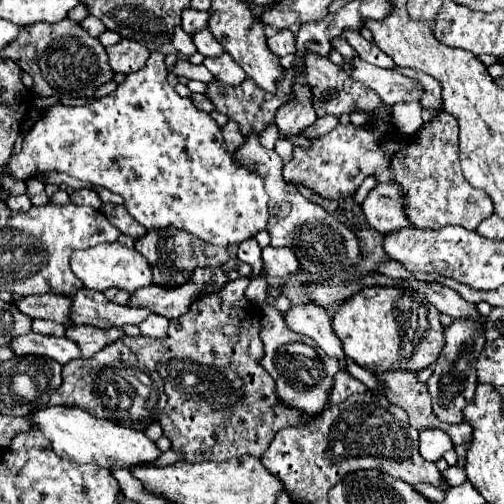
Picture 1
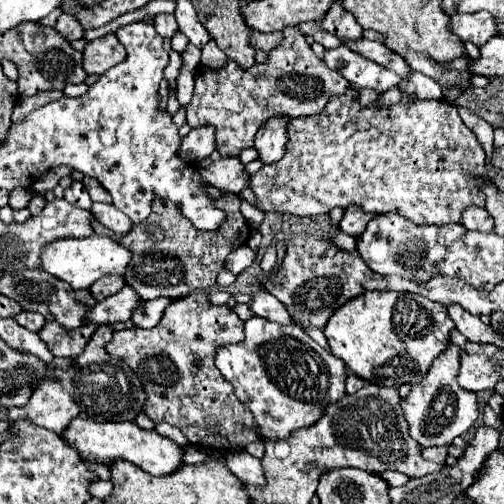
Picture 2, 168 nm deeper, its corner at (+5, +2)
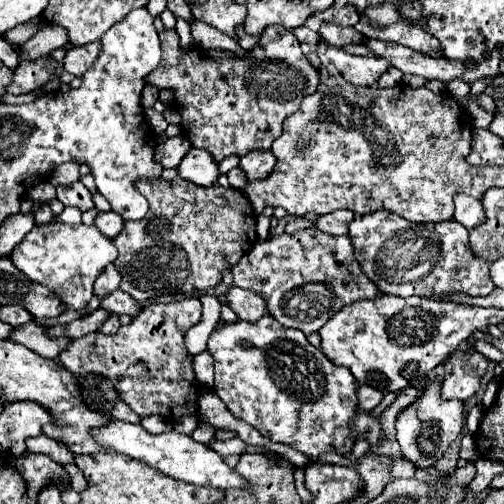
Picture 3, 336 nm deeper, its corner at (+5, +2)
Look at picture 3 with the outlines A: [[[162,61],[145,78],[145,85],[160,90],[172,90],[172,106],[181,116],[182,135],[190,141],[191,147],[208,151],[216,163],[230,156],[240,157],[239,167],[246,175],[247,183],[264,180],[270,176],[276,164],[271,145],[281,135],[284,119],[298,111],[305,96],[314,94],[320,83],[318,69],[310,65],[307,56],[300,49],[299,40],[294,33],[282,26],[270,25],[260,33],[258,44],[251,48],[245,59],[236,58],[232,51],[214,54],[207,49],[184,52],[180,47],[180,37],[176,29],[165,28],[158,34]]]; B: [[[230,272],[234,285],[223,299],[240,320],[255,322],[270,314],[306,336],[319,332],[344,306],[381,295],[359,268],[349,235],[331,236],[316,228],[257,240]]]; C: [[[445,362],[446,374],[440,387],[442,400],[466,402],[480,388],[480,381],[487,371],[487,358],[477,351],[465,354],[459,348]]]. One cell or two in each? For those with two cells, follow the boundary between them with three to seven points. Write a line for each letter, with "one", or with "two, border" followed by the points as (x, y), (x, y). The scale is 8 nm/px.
A: two, border (270, 150), (252, 150), (240, 157)
B: two, border (234, 285), (254, 291), (265, 302), (265, 310), (268, 313)
C: one

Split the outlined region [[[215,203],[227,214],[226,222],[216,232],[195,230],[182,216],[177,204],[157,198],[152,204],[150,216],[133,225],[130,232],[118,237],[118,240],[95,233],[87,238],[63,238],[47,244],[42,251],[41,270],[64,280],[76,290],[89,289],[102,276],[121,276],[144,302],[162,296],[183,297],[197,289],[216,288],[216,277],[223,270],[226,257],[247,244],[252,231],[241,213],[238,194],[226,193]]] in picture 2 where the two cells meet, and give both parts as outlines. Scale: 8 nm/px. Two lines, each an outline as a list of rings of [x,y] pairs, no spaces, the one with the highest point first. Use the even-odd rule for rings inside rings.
[[[226,193],[215,200],[217,207],[225,210],[227,220],[216,232],[200,232],[182,216],[177,204],[169,200],[155,199],[152,213],[130,232],[118,237],[123,248],[131,253],[130,264],[125,272],[125,284],[134,288],[140,298],[150,301],[162,296],[183,297],[197,289],[216,288],[216,277],[223,270],[228,254],[251,237],[251,226],[241,213],[238,194]]]
[[[92,234],[87,238],[63,238],[47,244],[42,251],[41,263],[43,272],[64,280],[76,290],[89,289],[91,284],[106,275],[124,277],[132,256],[128,248],[123,248],[116,239],[105,235]]]

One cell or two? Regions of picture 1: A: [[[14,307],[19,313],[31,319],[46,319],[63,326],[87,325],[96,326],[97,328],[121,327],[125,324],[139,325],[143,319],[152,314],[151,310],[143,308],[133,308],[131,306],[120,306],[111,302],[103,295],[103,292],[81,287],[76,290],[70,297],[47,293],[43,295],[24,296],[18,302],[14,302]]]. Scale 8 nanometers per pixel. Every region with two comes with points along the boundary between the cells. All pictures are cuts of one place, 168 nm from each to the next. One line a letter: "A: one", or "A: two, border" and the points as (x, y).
A: two, border (70, 297), (70, 307), (67, 316), (73, 323)

